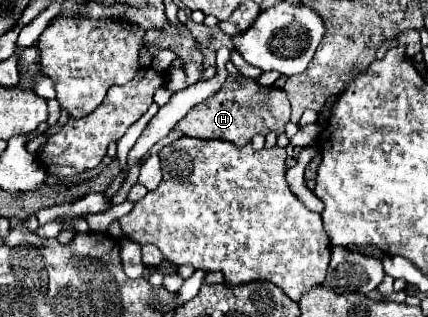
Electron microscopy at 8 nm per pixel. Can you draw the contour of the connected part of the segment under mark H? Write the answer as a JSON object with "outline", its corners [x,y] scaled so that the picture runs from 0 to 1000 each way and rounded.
{"outline":[[[535,240],[521,278],[479,322],[451,334],[442,360],[409,397],[409,410],[418,410],[428,429],[451,429],[451,435],[530,442],[563,467],[582,454],[596,423],[629,423],[629,416],[643,416],[647,429],[661,423],[675,366],[680,366],[680,334],[661,284],[614,278],[591,246],[568,246],[568,259],[554,259],[544,240]]]}

